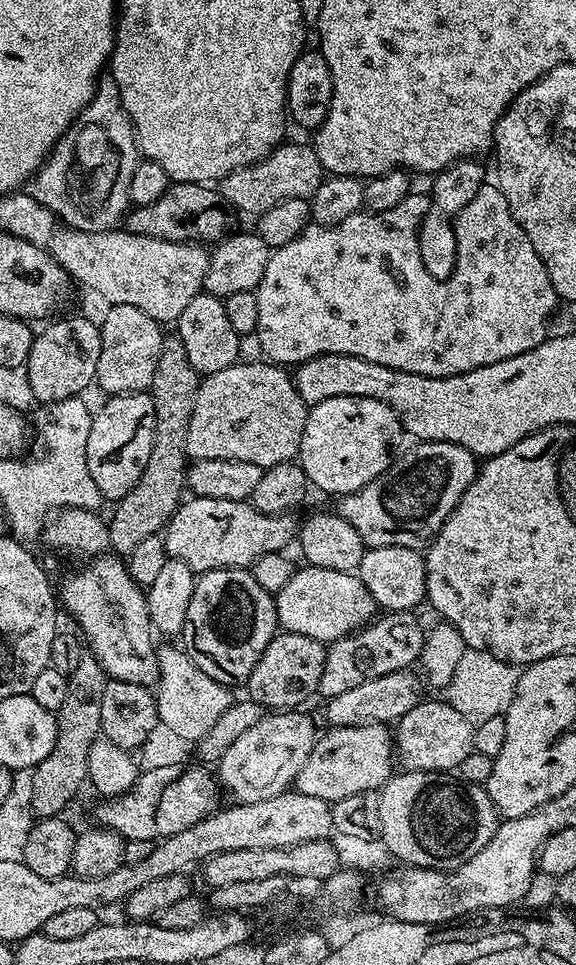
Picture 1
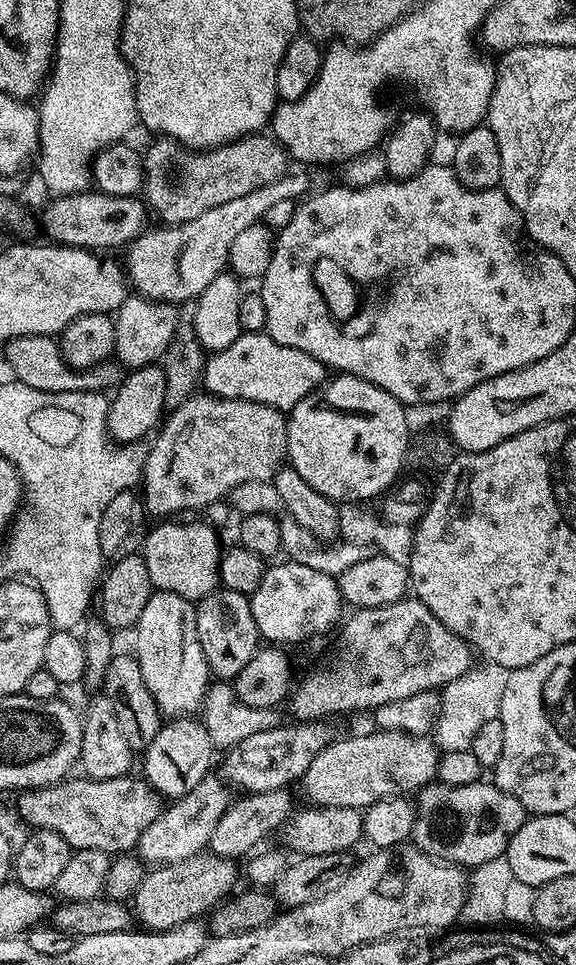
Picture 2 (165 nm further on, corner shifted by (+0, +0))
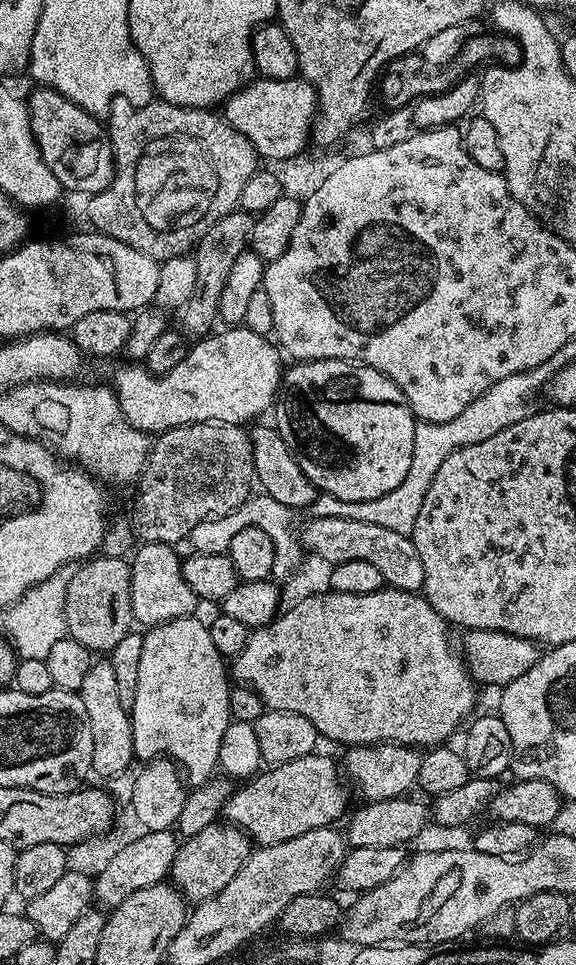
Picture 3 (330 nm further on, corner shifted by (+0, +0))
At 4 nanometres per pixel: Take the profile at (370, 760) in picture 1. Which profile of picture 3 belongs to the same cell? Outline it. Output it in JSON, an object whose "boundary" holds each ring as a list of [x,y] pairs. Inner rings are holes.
{"boundary":[[[227,822],[212,823],[181,843],[172,863],[171,883],[179,888],[189,905],[201,904],[206,898],[214,898],[214,894],[218,894],[218,890],[238,874],[238,870],[242,870],[252,851],[253,841],[241,828]]]}

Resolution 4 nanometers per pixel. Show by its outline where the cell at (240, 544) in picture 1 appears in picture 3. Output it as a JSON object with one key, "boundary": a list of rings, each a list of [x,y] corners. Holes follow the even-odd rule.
{"boundary":[[[141,543],[139,547],[136,557],[131,557],[130,560],[130,606],[133,621],[137,625],[151,626],[193,615],[197,611],[198,597],[194,590],[190,590],[190,586],[186,586],[186,580],[182,578],[181,557],[176,556],[177,549],[170,544]]]}

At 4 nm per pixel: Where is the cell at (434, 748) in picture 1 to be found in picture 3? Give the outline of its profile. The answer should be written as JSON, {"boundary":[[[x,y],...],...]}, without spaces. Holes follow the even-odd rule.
{"boundary":[[[313,754],[306,758],[294,758],[294,762],[273,764],[241,783],[225,802],[223,819],[248,833],[260,846],[290,842],[290,838],[298,838],[298,834],[306,834],[306,830],[335,825],[336,819],[349,811],[350,788],[342,779],[337,761],[335,764],[330,757],[320,755]]]}

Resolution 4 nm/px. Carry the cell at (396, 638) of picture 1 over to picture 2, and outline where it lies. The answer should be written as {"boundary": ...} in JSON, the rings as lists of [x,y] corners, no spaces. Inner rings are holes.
{"boundary":[[[405,598],[394,602],[390,606],[378,606],[377,608],[357,608],[351,613],[353,616],[348,621],[345,619],[339,625],[338,633],[340,637],[337,638],[336,644],[340,648],[344,648],[341,652],[336,652],[333,656],[328,656],[304,681],[297,683],[290,693],[290,705],[292,704],[291,719],[296,722],[303,721],[323,721],[323,716],[336,716],[339,712],[364,712],[375,710],[398,702],[402,698],[410,698],[414,694],[422,694],[423,692],[435,692],[443,690],[448,684],[454,682],[455,679],[460,679],[467,671],[474,667],[474,649],[471,644],[467,644],[462,638],[458,638],[458,634],[454,634],[450,630],[446,630],[446,626],[442,626],[442,622],[438,622],[438,618],[434,618],[434,614],[430,614],[430,610],[421,600],[415,598]]]}

